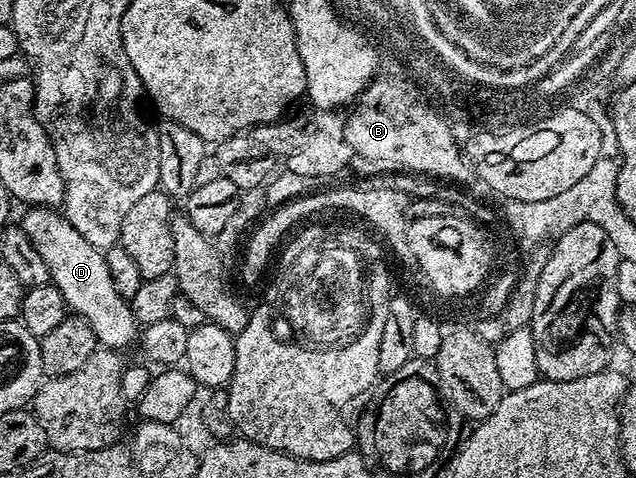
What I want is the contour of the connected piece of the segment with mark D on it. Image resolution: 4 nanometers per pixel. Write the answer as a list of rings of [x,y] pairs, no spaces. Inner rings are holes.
[[[30,207],[20,218],[24,235],[36,247],[40,259],[50,272],[50,279],[54,286],[64,295],[66,308],[71,314],[83,317],[92,327],[98,337],[99,346],[107,349],[125,350],[125,345],[135,344],[140,333],[140,326],[134,320],[134,313],[130,310],[127,298],[112,287],[112,275],[108,275],[108,263],[103,250],[92,247],[80,231],[66,221],[61,212],[50,207]]]

